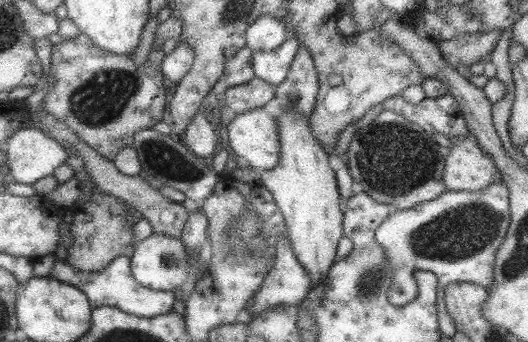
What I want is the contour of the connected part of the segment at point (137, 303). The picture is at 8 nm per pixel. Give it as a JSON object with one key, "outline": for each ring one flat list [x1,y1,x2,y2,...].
{"outline":[[58,254,56,256,55,263,48,276,80,289,86,295,92,309,111,306,137,317,155,317,163,315,163,313,169,313,174,309,175,297,173,292,155,291,155,289,143,287,133,279,130,272,130,258,127,256,115,257,106,269,89,273,75,270,71,265,68,265,64,257]]}

